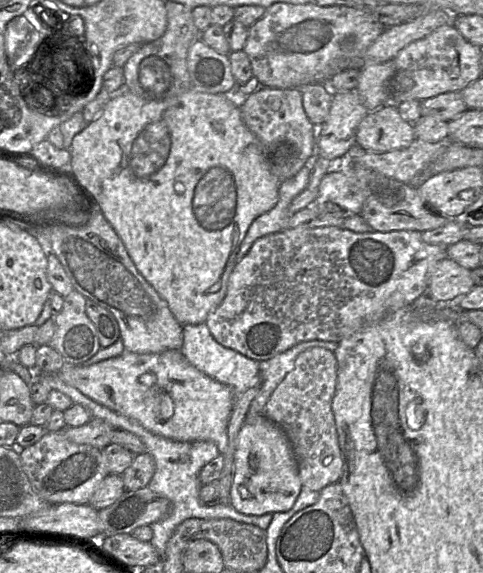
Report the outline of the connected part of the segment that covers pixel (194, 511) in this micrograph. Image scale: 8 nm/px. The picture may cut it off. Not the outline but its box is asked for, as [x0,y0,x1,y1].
[35,372,273,556]

